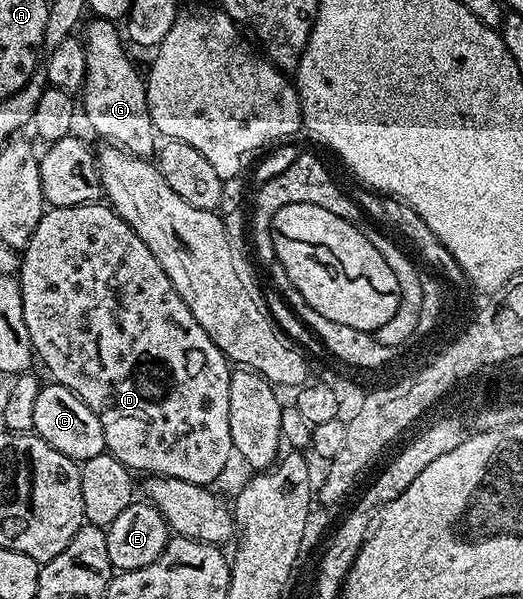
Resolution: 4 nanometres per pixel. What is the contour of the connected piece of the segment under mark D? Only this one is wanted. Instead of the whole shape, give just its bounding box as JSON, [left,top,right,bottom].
[17,202,232,487]

